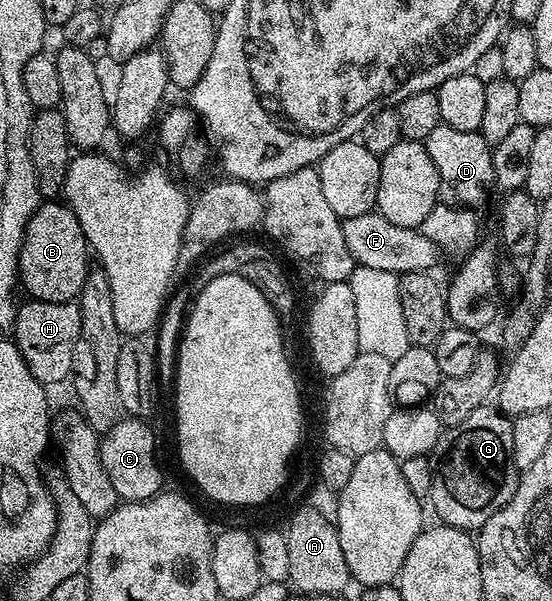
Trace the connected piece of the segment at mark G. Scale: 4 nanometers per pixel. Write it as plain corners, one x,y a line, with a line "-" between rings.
486,403
471,411
463,423
442,432
431,452
433,474
428,496
440,524
477,531
509,502
519,476
511,451
512,426
512,420
500,408

